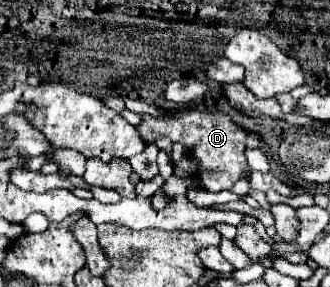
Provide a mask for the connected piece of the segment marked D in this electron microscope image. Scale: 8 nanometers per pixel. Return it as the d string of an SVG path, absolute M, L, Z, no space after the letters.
M183 110L167 114L165 118L153 118L143 116L143 124L137 128L143 136L143 140L153 142L157 136L167 136L173 142L181 142L187 146L193 154L193 158L199 160L199 170L195 174L197 184L209 192L221 192L229 190L245 172L247 160L245 160L245 138L247 132L231 122L231 118L223 112L199 112L199 110Z

